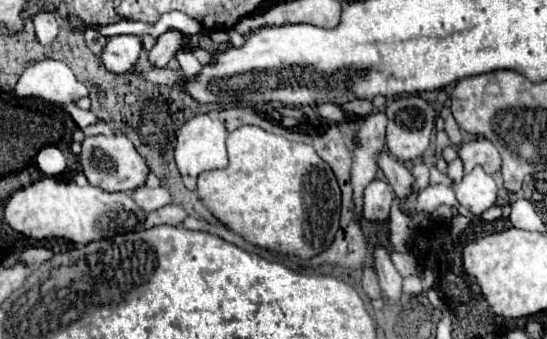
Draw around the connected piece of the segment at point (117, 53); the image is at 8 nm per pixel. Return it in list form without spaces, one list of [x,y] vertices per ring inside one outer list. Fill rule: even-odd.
[[[115,35],[107,37],[107,45],[101,51],[101,61],[109,71],[129,73],[141,53],[141,37],[137,35]]]

